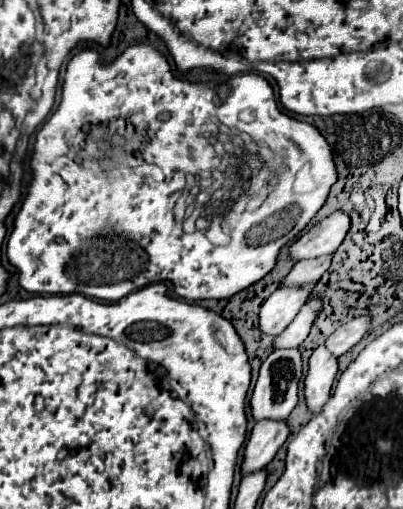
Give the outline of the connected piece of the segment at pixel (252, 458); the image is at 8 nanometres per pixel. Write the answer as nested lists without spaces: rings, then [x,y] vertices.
[[[259,420],[249,436],[241,472],[251,474],[253,470],[265,468],[287,438],[289,426],[285,420]]]

